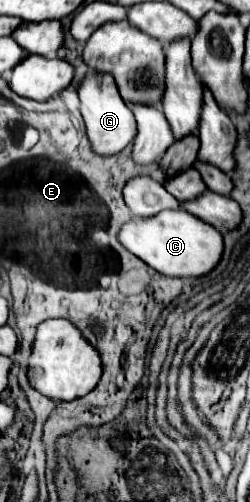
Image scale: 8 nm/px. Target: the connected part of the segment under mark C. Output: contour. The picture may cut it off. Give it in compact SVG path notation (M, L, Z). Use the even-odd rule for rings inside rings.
M162 210L150 218L130 218L118 230L120 244L166 276L202 276L222 256L222 234L186 210Z

